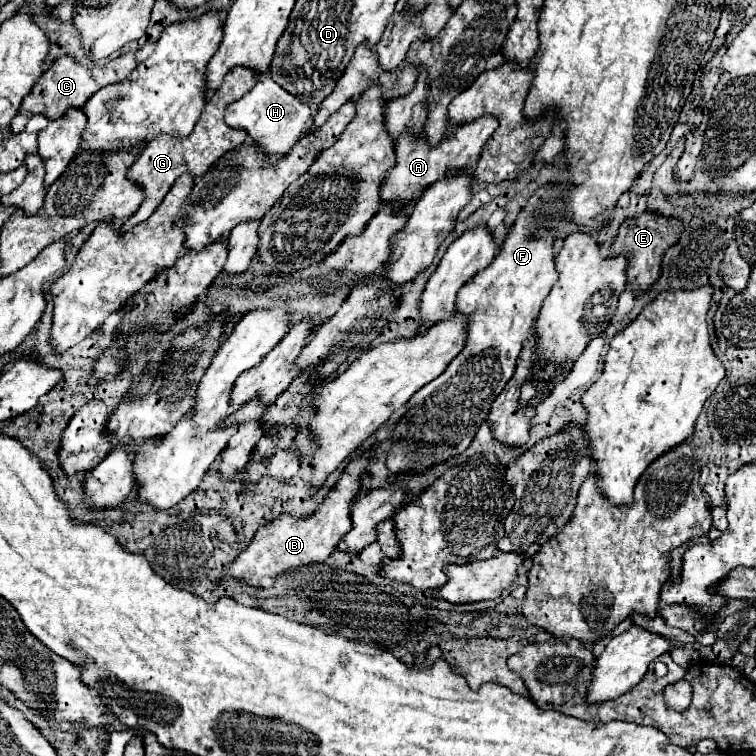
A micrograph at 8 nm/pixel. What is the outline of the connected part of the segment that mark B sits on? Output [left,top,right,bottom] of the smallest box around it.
[220,454,370,588]

